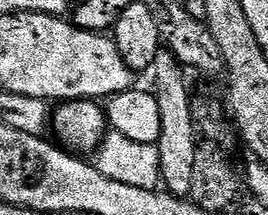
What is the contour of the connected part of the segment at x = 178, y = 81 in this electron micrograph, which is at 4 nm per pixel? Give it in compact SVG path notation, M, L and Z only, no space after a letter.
M161 48L156 57L156 63L152 65L151 77L156 77L154 93L158 102L159 115L161 116L161 135L155 146L158 148L158 160L160 161L160 181L163 189L176 198L187 199L190 195L192 175L194 173L194 152L196 151L196 125L192 115L194 94L188 91L188 82L184 79L185 67L177 62L175 56L166 48Z

